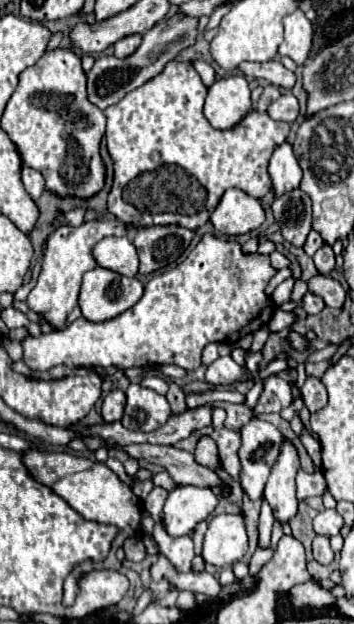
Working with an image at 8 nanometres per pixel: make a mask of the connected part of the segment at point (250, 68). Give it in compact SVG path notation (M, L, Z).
M269 61L269 63L243 63L239 71L249 77L249 79L267 79L269 83L285 89L293 89L297 77L293 71L285 69L279 61Z

